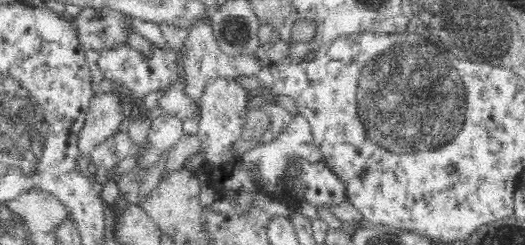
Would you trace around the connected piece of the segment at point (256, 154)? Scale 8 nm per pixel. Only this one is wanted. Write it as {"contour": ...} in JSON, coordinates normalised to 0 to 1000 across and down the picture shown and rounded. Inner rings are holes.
{"contour":[[[577,461],[560,465],[549,518],[516,584],[503,588],[495,600],[482,596],[465,629],[469,678],[484,702],[484,722],[495,718],[505,755],[505,776],[516,784],[535,784],[535,735],[543,710],[547,645],[554,637],[577,637],[589,661],[604,661],[613,645],[611,616],[598,576],[596,543]]]}

